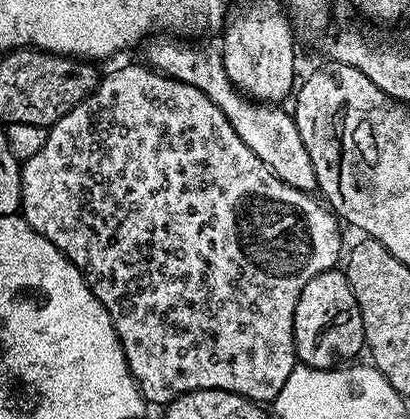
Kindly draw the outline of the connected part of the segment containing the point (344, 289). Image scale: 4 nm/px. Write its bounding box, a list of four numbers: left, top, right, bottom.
[293,268,365,370]

